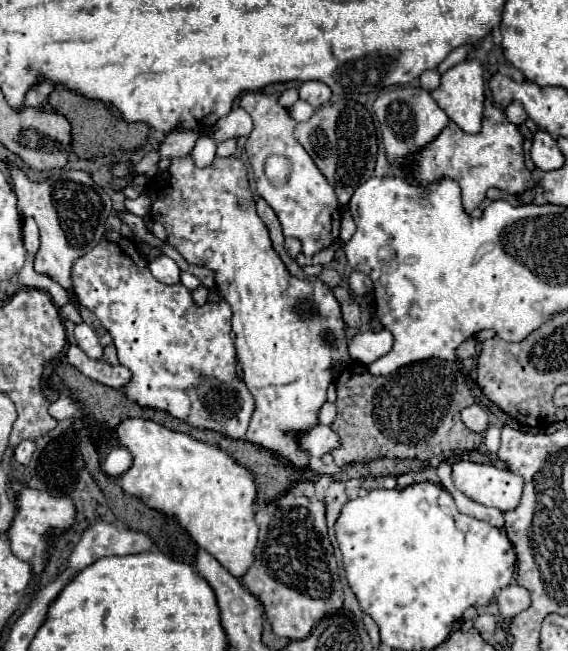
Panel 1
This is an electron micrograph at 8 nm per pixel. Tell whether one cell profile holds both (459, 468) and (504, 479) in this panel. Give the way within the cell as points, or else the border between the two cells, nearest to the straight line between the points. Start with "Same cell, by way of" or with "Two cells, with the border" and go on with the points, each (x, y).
Same cell, by way of (486, 473)

